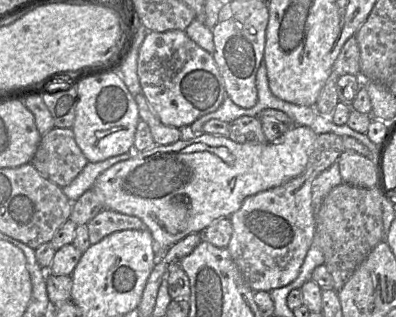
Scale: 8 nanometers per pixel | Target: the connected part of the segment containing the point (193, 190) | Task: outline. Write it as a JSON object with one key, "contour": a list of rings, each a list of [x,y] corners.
{"contour":[[[291,126],[283,138],[278,142],[267,142],[265,144],[239,144],[226,136],[201,133],[190,140],[179,140],[169,145],[157,145],[143,152],[138,152],[135,149],[133,153],[137,153],[137,155],[132,156],[128,160],[116,163],[105,170],[97,177],[92,187],[97,194],[99,201],[103,204],[103,209],[135,216],[143,221],[148,230],[151,232],[153,240],[155,241],[155,256],[157,262],[157,259],[161,259],[172,245],[182,240],[184,237],[192,233],[203,233],[208,226],[218,219],[229,218],[241,207],[243,201],[247,197],[274,187],[281,186],[289,180],[299,176],[306,168],[317,136],[318,135],[308,127]]]}

